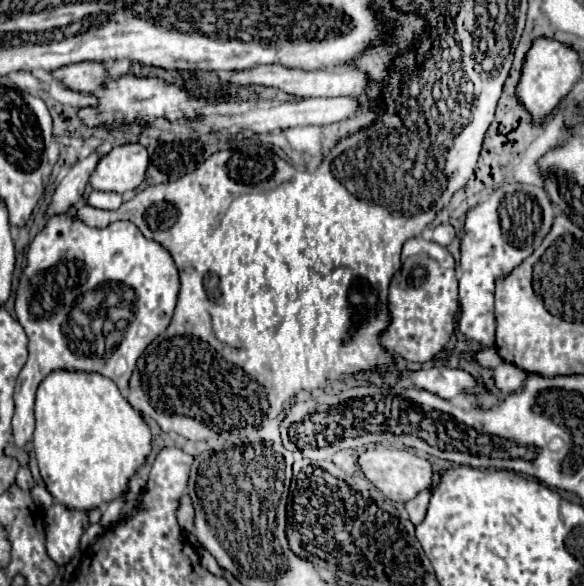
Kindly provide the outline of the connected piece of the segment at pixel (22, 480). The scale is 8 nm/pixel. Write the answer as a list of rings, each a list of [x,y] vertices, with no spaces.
[[[20,468],[18,474],[16,474],[16,484],[24,490],[30,490],[34,486],[34,480],[32,480],[32,474],[28,468]]]

